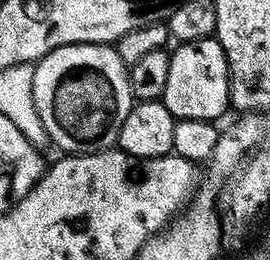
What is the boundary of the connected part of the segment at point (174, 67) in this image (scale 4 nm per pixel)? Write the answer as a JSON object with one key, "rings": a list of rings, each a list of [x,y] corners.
{"rings":[[[201,38],[195,42],[183,42],[170,56],[168,64],[168,85],[160,99],[172,112],[174,119],[218,120],[230,106],[230,73],[224,48],[217,38]]]}

